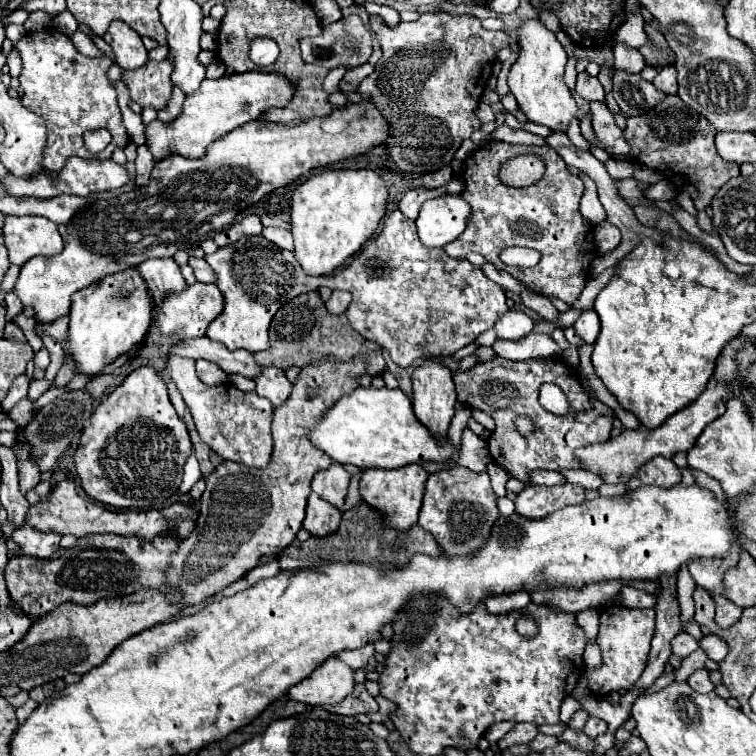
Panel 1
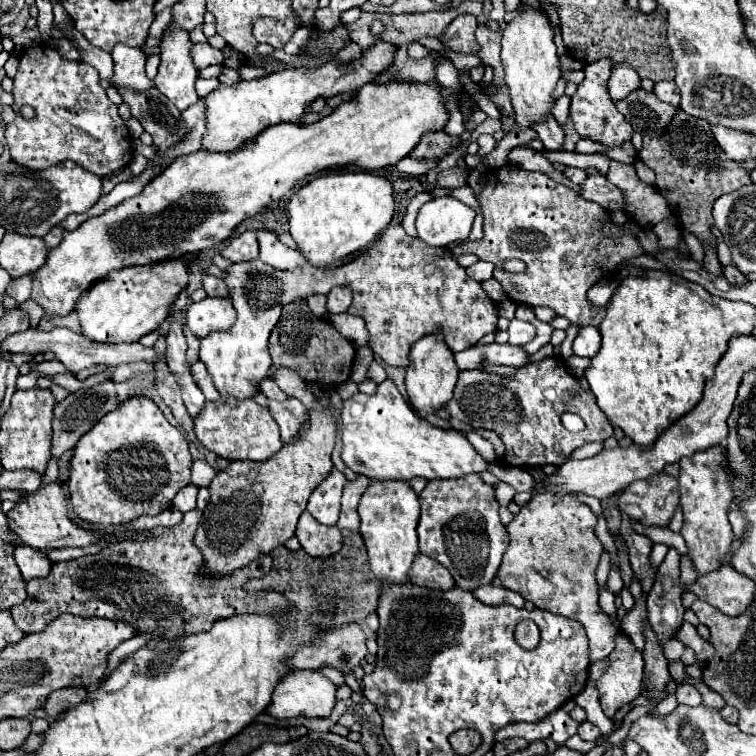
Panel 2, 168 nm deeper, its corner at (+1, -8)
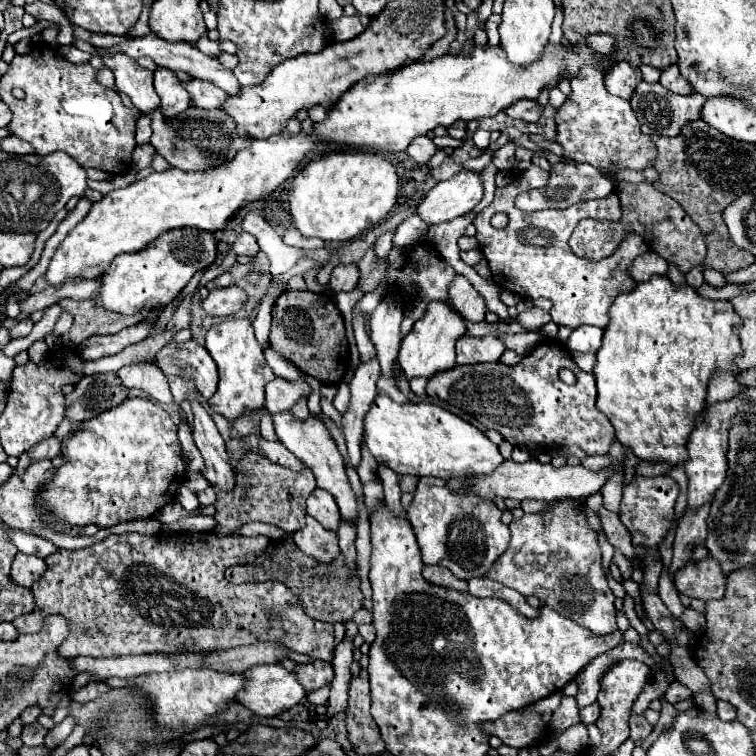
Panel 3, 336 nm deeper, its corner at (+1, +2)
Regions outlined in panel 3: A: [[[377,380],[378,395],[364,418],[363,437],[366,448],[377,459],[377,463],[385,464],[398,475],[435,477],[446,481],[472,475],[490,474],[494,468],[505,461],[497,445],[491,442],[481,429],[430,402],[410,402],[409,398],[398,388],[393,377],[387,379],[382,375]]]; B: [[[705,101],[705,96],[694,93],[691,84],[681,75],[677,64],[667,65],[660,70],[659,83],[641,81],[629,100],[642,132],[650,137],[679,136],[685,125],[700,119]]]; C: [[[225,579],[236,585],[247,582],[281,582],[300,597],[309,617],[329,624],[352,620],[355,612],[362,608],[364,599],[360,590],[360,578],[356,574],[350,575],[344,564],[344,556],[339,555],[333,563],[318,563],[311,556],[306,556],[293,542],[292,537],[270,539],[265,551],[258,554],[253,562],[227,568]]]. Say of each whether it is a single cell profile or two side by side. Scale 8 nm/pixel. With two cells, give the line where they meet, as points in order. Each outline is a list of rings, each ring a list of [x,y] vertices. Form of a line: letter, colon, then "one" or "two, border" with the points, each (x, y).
A: two, border (378, 394), (383, 392), (399, 403), (409, 402)
B: two, border (659, 83), (675, 93), (683, 95), (693, 93)
C: one

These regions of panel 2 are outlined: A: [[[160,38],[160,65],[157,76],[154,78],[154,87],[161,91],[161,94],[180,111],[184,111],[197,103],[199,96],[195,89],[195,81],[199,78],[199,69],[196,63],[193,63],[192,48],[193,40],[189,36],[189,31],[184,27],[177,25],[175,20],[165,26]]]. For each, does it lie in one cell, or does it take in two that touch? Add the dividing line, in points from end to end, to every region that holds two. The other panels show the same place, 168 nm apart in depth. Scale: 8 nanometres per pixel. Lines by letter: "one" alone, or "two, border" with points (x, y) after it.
A: one

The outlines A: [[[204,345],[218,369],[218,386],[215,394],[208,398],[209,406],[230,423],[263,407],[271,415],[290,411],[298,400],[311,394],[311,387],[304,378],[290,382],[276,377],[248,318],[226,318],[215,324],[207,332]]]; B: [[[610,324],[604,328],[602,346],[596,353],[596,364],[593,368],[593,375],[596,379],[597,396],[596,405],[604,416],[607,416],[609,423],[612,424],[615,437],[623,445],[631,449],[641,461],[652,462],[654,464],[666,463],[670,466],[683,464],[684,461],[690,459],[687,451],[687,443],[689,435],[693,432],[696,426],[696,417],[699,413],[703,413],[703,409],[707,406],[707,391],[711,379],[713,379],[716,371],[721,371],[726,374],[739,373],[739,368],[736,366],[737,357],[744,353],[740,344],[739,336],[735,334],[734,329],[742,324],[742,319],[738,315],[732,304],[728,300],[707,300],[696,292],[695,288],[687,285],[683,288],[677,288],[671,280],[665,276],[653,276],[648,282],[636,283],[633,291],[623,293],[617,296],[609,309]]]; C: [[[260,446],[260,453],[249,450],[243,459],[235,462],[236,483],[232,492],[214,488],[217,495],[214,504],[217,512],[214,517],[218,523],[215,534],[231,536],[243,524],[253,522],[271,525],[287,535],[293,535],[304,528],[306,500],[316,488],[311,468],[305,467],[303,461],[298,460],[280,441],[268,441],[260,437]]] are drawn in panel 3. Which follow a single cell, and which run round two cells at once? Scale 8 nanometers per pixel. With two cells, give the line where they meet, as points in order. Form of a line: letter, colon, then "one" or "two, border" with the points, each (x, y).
A: two, border (275, 376), (264, 386), (264, 406)
B: one
C: two, border (260, 452), (275, 464), (288, 467), (294, 471), (301, 472), (306, 467)

